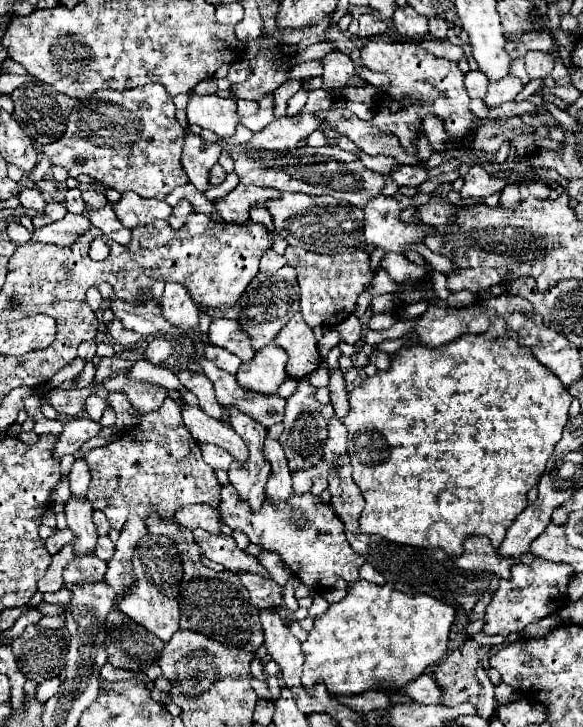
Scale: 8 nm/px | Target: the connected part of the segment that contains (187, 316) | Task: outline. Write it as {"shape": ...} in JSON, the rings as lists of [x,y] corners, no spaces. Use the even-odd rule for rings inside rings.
{"shape":[[[167,283],[159,305],[165,319],[177,327],[189,329],[199,323],[199,305],[193,303],[189,289],[185,285]]]}

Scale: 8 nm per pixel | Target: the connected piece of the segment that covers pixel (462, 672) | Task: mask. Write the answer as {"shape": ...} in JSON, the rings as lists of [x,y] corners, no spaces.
{"shape":[[[469,639],[461,649],[449,653],[431,671],[431,677],[441,689],[441,705],[453,707],[465,703],[471,693],[479,693],[481,685],[475,679],[479,643]]]}

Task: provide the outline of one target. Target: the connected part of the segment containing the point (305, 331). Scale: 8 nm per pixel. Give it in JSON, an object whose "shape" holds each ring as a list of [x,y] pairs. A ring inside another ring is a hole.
{"shape":[[[301,313],[293,315],[293,319],[277,335],[275,343],[287,351],[287,375],[293,379],[303,379],[321,365],[317,341],[311,327],[303,321]]]}

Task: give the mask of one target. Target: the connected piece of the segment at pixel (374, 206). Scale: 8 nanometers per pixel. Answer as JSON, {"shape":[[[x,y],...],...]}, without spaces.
{"shape":[[[373,197],[365,209],[365,241],[373,245],[371,259],[377,263],[385,253],[403,253],[409,243],[423,243],[427,225],[411,225],[399,219],[399,203],[393,197]]]}

